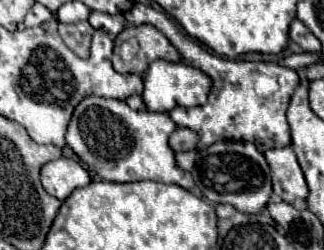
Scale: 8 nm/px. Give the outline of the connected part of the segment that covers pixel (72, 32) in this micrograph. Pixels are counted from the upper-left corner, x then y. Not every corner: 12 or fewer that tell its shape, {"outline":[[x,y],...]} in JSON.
{"outline":[[89,21],[59,25],[61,39],[81,59],[89,57]]}

